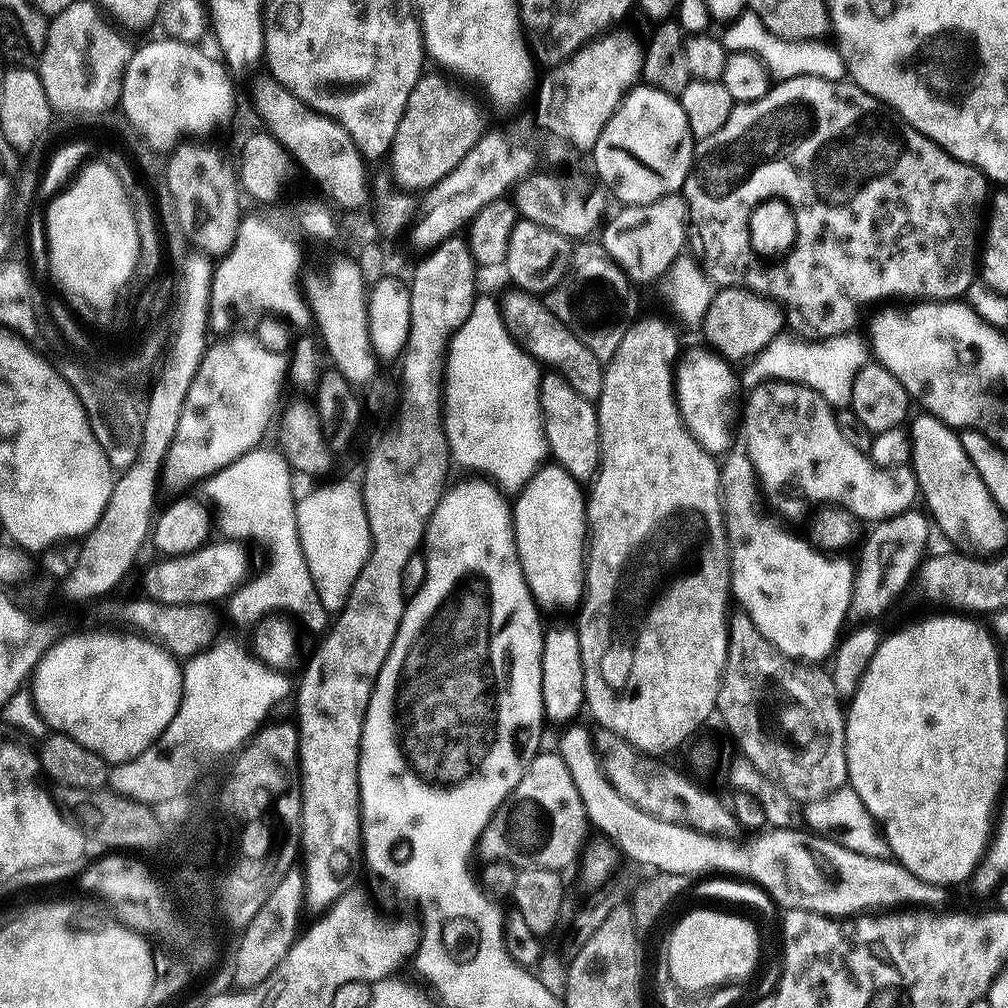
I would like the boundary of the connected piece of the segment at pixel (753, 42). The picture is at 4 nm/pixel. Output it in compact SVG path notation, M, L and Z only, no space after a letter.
M750 10L741 12L725 28L728 28L725 30L724 36L722 35L725 49L728 52L753 52L777 81L789 80L795 76L817 76L827 80L845 79L846 69L839 48L823 39L783 40L770 34L770 30L766 30L766 26L762 26L758 14L754 14Z

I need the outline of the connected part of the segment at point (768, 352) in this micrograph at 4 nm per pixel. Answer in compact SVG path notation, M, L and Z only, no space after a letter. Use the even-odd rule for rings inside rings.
M854 334L808 338L812 340L788 335L776 336L743 365L743 387L751 390L758 384L765 384L767 380L789 380L791 384L805 384L808 388L814 389L834 410L843 409L846 398L851 397L854 378L865 363L865 343L863 346Z

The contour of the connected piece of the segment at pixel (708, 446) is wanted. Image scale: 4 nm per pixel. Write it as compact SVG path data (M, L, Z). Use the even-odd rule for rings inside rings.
M707 346L701 348L685 347L679 353L674 364L674 393L676 395L676 405L680 408L680 416L684 419L684 424L688 432L701 446L713 454L724 454L733 447L732 444L732 408L739 409L742 404L741 397L736 397L742 392L741 381L732 374L732 367L729 361L719 352L712 351Z

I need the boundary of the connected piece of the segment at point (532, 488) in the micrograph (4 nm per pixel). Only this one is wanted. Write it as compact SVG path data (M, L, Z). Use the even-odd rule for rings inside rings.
M548 462L535 472L531 480L514 500L514 527L516 549L520 565L532 592L532 598L541 609L572 608L581 603L586 592L586 537L589 535L586 519L586 496L580 493L581 481L576 480L555 462Z

